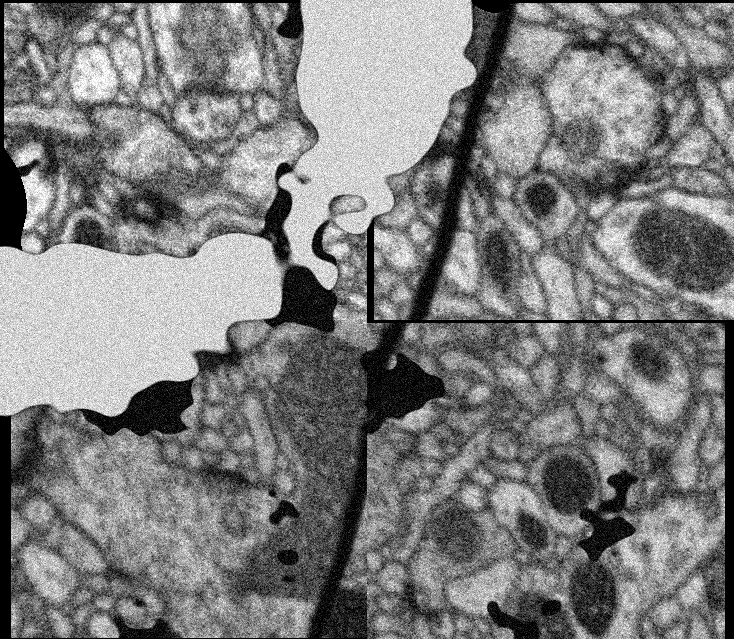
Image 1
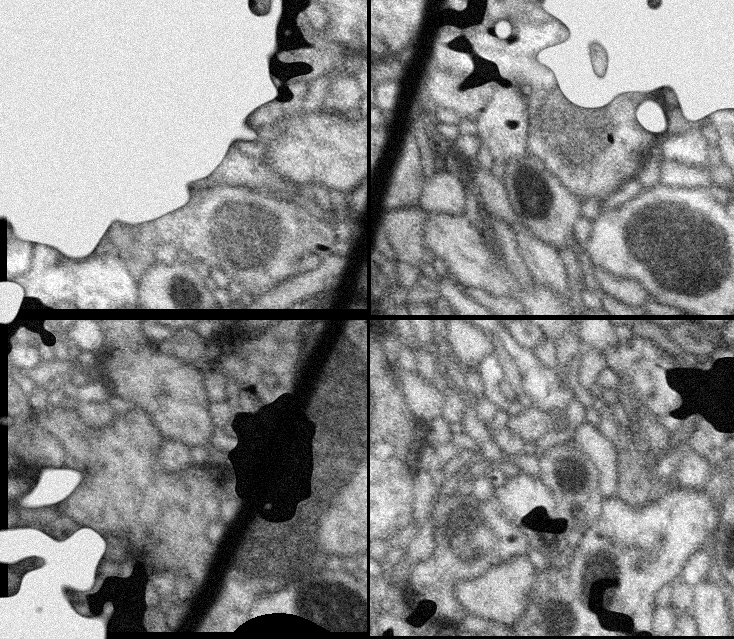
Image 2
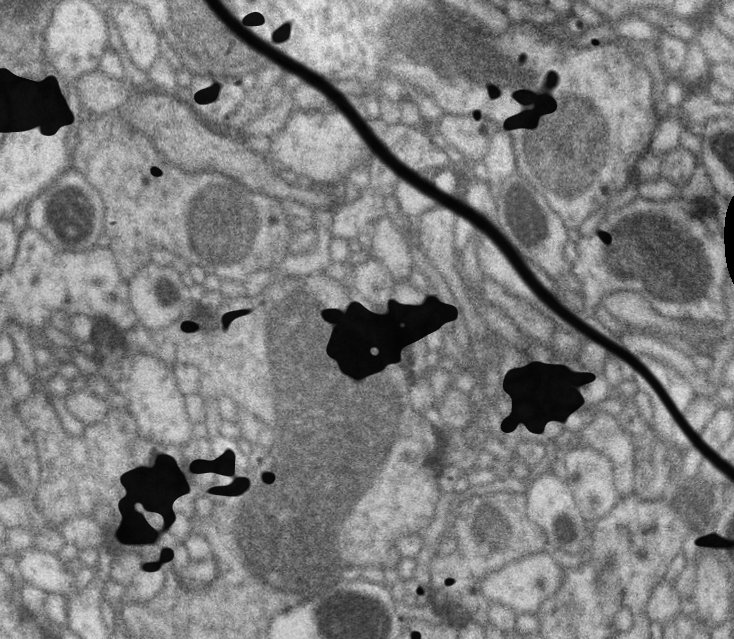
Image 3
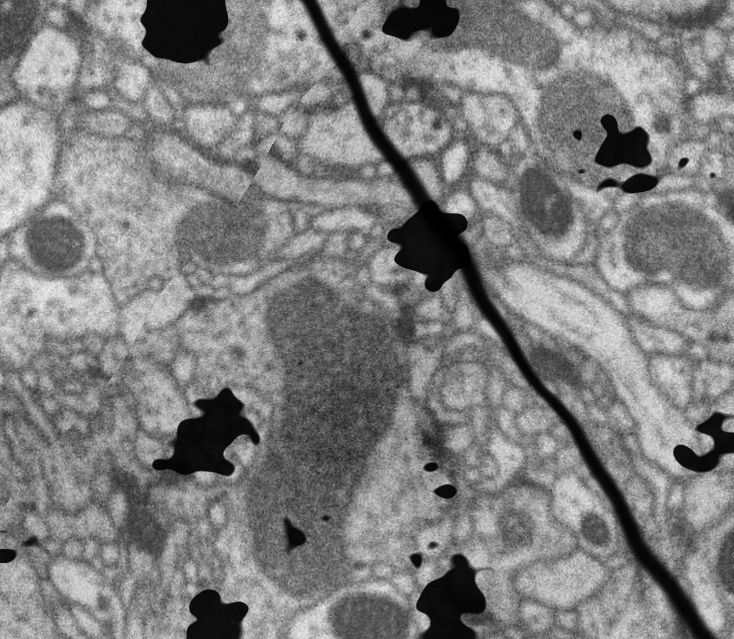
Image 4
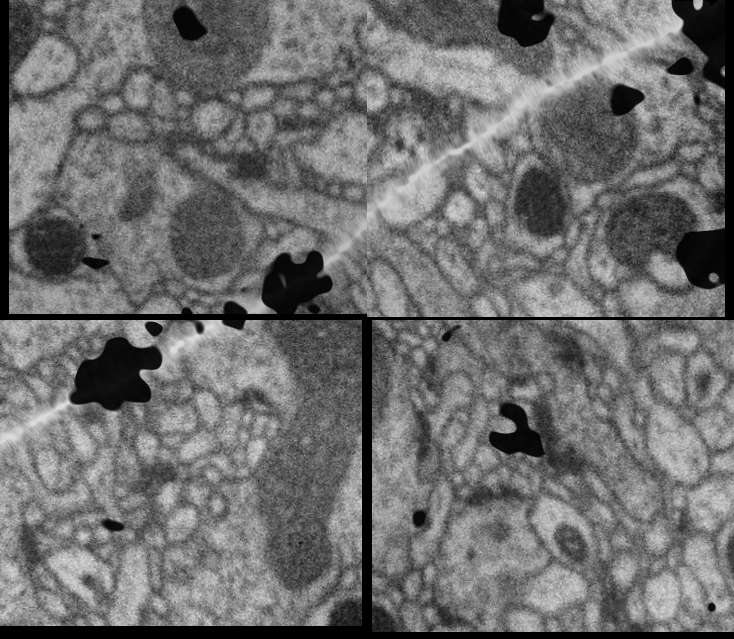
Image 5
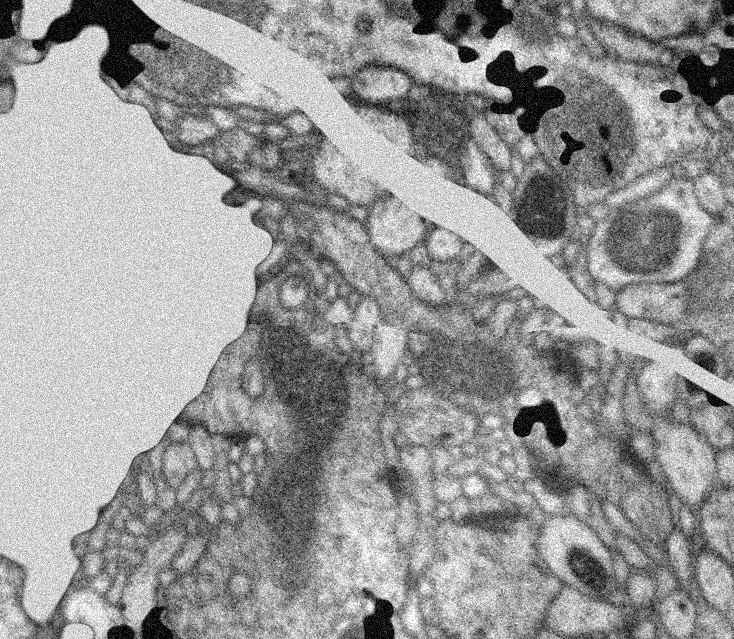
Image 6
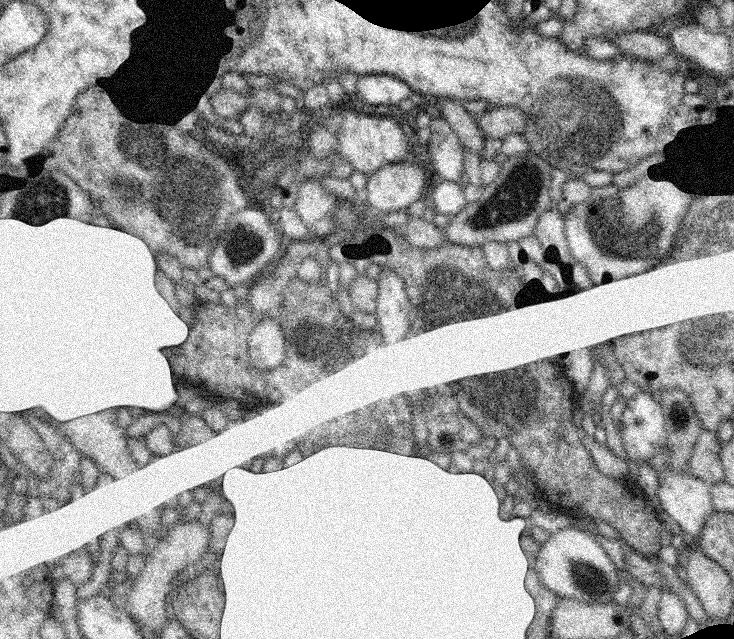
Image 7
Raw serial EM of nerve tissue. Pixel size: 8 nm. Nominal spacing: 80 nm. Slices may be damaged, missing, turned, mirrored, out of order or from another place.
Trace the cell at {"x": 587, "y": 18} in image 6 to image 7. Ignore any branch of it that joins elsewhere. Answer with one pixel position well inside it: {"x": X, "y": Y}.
{"x": 651, "y": 46}

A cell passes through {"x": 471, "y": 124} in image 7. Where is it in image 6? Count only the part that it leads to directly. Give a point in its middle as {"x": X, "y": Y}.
{"x": 483, "y": 135}

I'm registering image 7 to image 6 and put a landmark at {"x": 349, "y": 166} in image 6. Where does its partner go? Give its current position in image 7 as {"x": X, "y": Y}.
{"x": 356, "y": 139}

